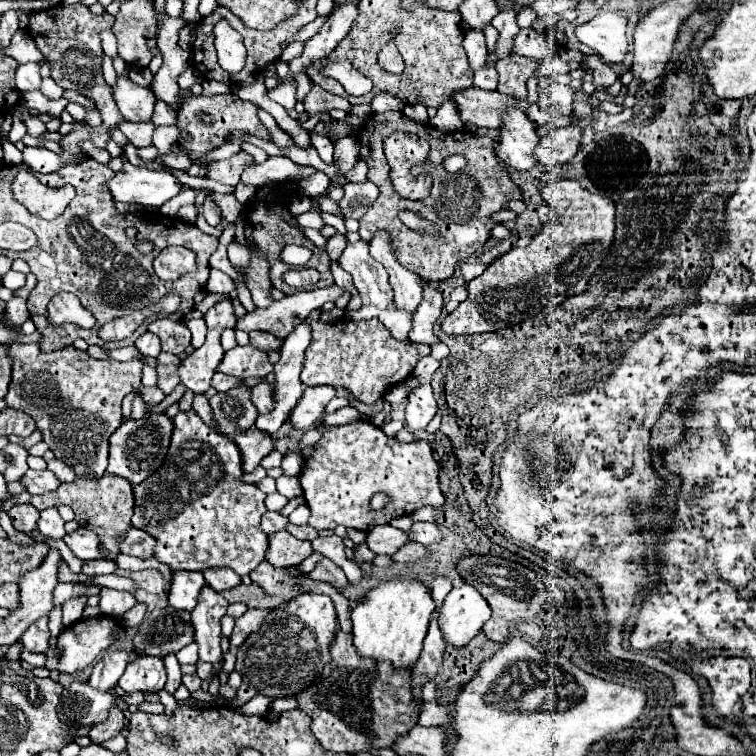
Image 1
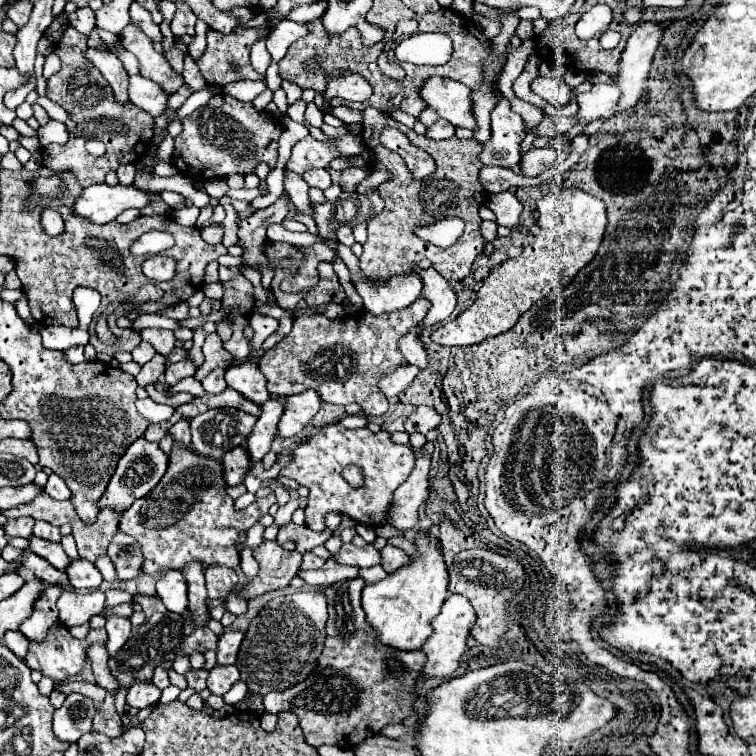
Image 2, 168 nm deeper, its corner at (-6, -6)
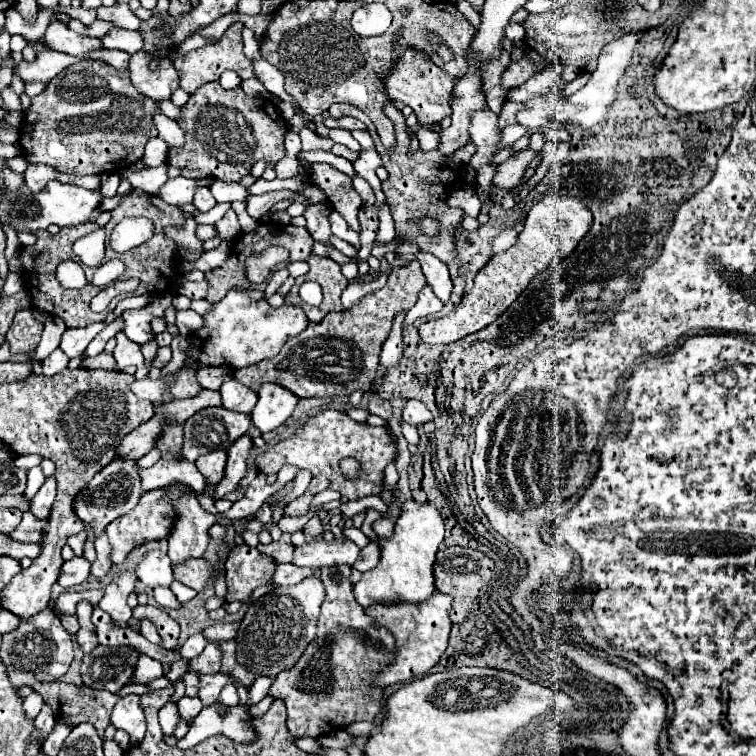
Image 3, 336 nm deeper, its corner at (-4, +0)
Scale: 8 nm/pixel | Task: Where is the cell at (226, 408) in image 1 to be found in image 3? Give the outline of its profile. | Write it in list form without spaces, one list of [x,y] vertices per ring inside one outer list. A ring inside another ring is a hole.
[[[220,406],[204,408],[184,422],[184,448],[182,456],[194,462],[198,456],[226,450],[250,428],[248,414],[222,410]]]

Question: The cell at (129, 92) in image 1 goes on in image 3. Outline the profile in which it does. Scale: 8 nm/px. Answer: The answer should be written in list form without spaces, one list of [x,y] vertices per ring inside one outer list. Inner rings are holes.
[[[54,20],[48,24],[42,40],[46,42],[48,48],[70,54],[70,56],[78,56],[82,52],[90,52],[90,48],[102,48],[98,38],[88,38],[88,36],[80,36],[76,32],[72,32],[64,22]]]

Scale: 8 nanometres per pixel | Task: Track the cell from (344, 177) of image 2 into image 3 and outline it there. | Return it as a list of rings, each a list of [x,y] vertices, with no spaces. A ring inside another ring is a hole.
[[[312,164],[310,182],[320,186],[332,208],[348,222],[352,230],[360,232],[358,212],[362,208],[362,198],[354,190],[352,178],[338,172],[330,164]]]

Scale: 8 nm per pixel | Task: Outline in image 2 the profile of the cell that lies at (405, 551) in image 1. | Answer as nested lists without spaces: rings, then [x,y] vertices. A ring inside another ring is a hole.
[[[386,544],[386,546],[382,548],[382,566],[384,566],[384,570],[386,570],[388,574],[396,572],[400,566],[406,566],[406,564],[408,564],[408,558],[410,558],[410,556],[408,556],[404,550],[394,548],[392,544]]]

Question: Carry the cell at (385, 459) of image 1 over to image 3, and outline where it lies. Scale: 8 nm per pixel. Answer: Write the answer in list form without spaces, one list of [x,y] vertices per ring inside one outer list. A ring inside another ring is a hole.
[[[324,410],[318,412],[316,416],[308,418],[304,422],[304,426],[288,436],[286,440],[280,440],[278,444],[274,444],[272,448],[260,452],[254,458],[256,470],[262,474],[278,474],[280,466],[284,464],[292,464],[296,468],[306,468],[312,472],[312,482],[306,488],[306,492],[292,500],[286,508],[284,508],[284,516],[302,516],[308,512],[310,508],[310,498],[322,490],[336,490],[342,496],[348,496],[352,500],[352,488],[356,490],[356,496],[370,496],[370,494],[378,494],[382,490],[382,474],[384,468],[388,466],[390,460],[394,460],[396,454],[396,444],[392,442],[392,438],[388,436],[386,428],[374,428],[368,426],[366,422],[354,422],[346,412],[338,412],[338,410]],[[344,458],[356,458],[360,462],[360,472],[356,478],[346,478],[340,470],[340,462]],[[362,466],[364,466],[364,476],[362,476]]]

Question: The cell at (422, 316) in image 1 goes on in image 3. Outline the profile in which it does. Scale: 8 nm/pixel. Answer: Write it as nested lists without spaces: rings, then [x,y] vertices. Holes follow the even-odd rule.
[[[418,252],[416,260],[422,266],[422,274],[426,276],[434,294],[442,302],[448,302],[450,300],[450,290],[452,290],[452,280],[450,280],[450,274],[448,274],[448,266],[430,252]]]

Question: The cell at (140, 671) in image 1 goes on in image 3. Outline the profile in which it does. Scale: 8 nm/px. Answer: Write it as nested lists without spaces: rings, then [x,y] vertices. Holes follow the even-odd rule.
[[[130,694],[126,698],[120,698],[118,704],[112,710],[112,718],[110,724],[116,730],[124,730],[130,736],[130,744],[139,744],[144,738],[146,732],[146,724],[144,724],[144,716],[142,716],[142,708],[138,704],[140,696]]]

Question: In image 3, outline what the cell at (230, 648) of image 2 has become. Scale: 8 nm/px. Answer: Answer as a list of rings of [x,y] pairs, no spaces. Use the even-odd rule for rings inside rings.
[[[212,642],[212,644],[206,646],[206,650],[198,658],[190,660],[190,670],[198,672],[200,676],[204,676],[204,674],[216,674],[220,670],[220,658],[222,658],[222,652]]]

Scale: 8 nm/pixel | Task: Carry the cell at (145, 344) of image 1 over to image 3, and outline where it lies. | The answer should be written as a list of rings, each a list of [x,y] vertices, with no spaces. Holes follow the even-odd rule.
[[[118,332],[116,340],[118,340],[118,344],[116,344],[112,354],[114,354],[116,362],[118,362],[118,370],[124,370],[126,366],[136,366],[138,368],[136,378],[140,378],[140,374],[144,372],[144,356],[140,352],[140,346],[126,340],[124,332]]]

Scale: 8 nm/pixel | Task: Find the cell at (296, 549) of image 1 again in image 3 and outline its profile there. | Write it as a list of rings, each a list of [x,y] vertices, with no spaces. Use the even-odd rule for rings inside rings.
[[[234,546],[230,550],[228,562],[226,562],[226,574],[228,574],[228,594],[226,602],[246,602],[254,588],[264,586],[274,576],[274,560],[270,556],[260,554],[256,548],[248,546]]]

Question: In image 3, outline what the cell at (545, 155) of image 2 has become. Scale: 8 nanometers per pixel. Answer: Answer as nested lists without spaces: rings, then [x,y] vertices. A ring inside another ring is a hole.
[[[530,148],[512,154],[504,164],[500,164],[496,168],[496,174],[492,178],[492,184],[496,188],[512,190],[520,182],[520,178],[524,176],[524,170],[528,168],[528,164],[530,164],[532,158],[534,158],[534,152]]]

